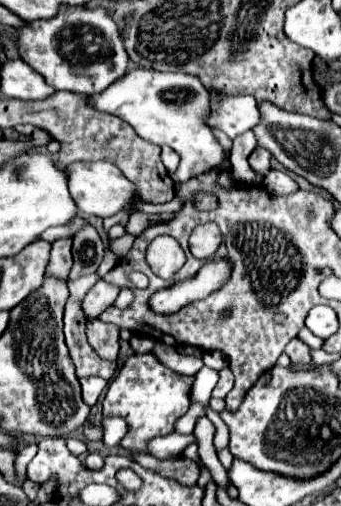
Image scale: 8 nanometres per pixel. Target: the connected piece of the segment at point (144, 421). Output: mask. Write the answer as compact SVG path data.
M153 353L131 355L123 363L119 375L111 381L103 399L103 417L123 417L129 425L121 447L127 451L147 451L149 439L173 433L175 419L179 419L189 409L189 393L193 382L193 377L167 369Z

